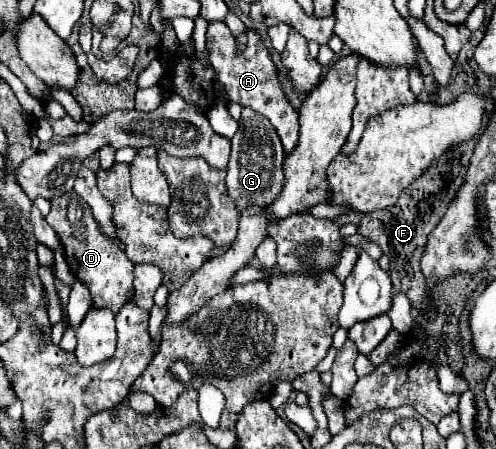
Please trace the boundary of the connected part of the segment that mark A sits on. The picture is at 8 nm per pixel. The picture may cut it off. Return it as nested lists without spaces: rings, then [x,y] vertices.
[[[223,21],[209,23],[209,31],[207,31],[209,61],[215,69],[217,81],[223,83],[223,87],[225,87],[227,99],[231,103],[237,103],[241,107],[251,107],[253,111],[265,115],[277,129],[285,153],[291,153],[293,147],[297,145],[297,137],[299,137],[297,111],[291,105],[291,101],[287,99],[287,95],[279,83],[279,71],[273,65],[273,59],[269,55],[269,49],[263,45],[261,35],[255,29],[247,29],[245,35],[247,35],[245,49],[239,51],[235,35],[229,31],[229,27]]]

